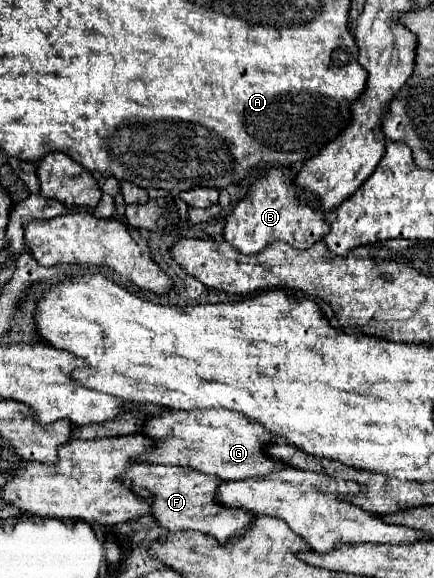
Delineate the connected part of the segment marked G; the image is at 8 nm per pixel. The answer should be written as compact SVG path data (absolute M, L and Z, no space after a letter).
M164 410L158 416L148 418L144 422L142 434L152 436L156 440L156 448L144 454L144 462L148 464L172 464L172 466L188 466L198 472L206 472L218 476L222 480L244 480L244 478L262 478L270 476L276 470L288 468L288 464L280 460L272 460L264 448L278 440L272 436L268 428L262 424L252 424L244 420L238 412L228 410Z

